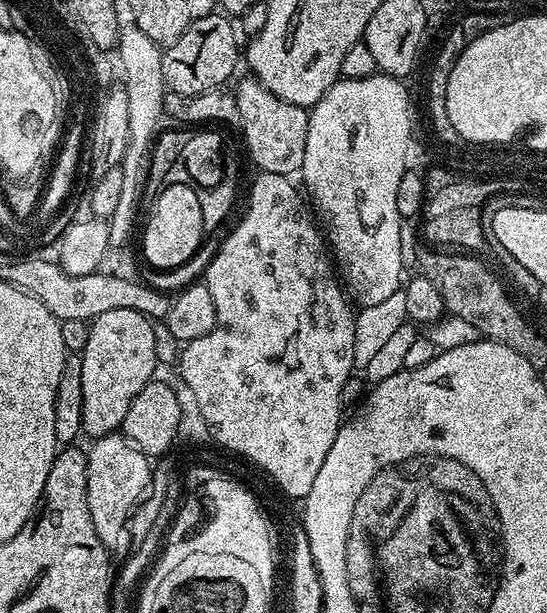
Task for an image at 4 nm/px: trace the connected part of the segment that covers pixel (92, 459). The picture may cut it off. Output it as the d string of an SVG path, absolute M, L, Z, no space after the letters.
M123 433L107 434L95 439L91 443L92 447L87 447L88 467L86 468L86 500L90 508L90 520L94 520L94 532L98 532L98 540L102 542L109 555L127 555L133 549L134 543L129 530L129 518L133 511L145 495L149 492L149 487L153 485L152 466L149 455L142 453L137 446L133 446Z

